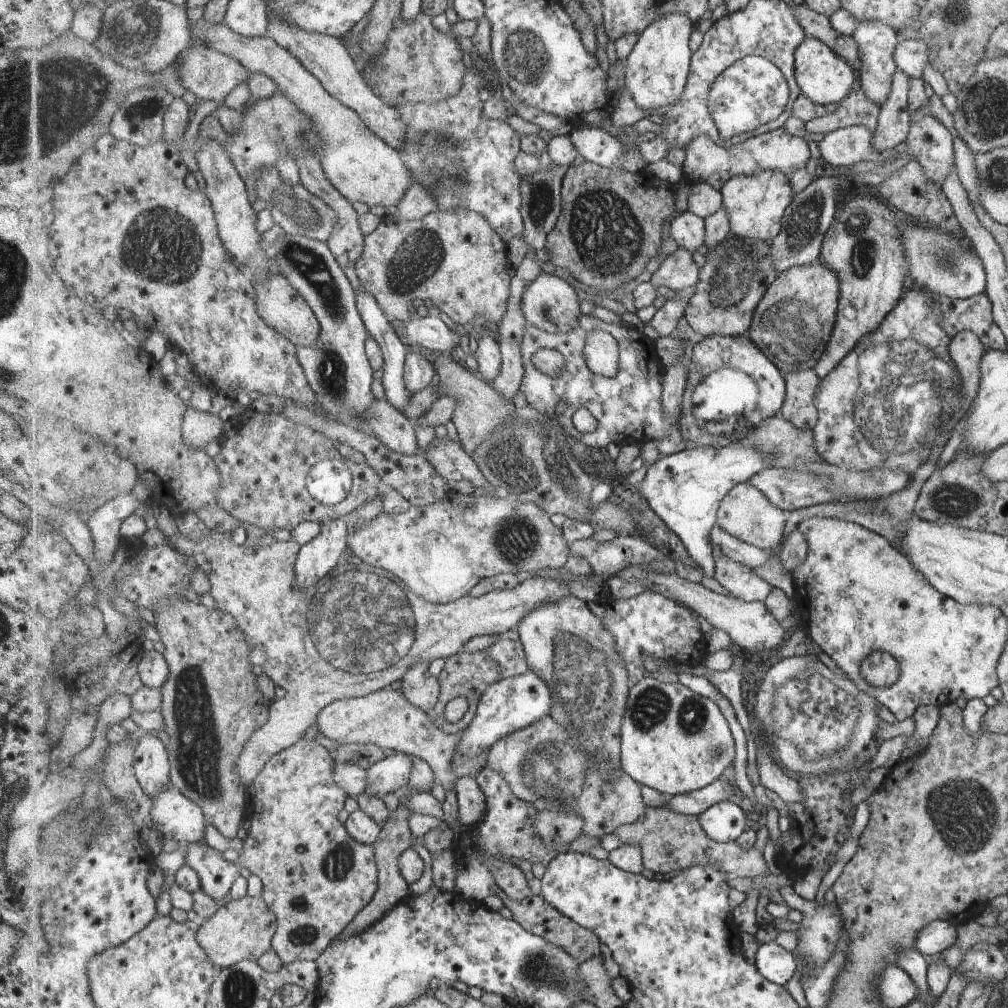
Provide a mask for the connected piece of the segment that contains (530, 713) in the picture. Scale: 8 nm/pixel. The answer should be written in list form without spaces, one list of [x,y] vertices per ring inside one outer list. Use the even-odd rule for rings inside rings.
[[[531,669],[525,674],[493,683],[482,696],[473,722],[463,732],[457,752],[461,756],[479,757],[481,753],[489,752],[504,736],[530,727],[539,719],[550,717],[552,706],[555,705],[552,694],[548,682],[537,671]]]

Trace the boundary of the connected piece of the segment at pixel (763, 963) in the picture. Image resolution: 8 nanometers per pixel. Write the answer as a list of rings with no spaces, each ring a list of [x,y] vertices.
[[[778,942],[763,943],[755,955],[755,965],[759,972],[778,985],[784,986],[797,970],[797,960],[790,950],[783,948]]]

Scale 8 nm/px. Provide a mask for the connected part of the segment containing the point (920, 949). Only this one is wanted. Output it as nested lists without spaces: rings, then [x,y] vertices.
[[[939,919],[925,925],[916,936],[914,950],[926,959],[936,956],[955,942],[955,926],[951,921]]]

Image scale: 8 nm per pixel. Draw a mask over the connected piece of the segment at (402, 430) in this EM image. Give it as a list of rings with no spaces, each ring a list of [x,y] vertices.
[[[386,397],[373,402],[367,412],[374,437],[395,453],[413,456],[419,446],[411,420],[401,413]]]

